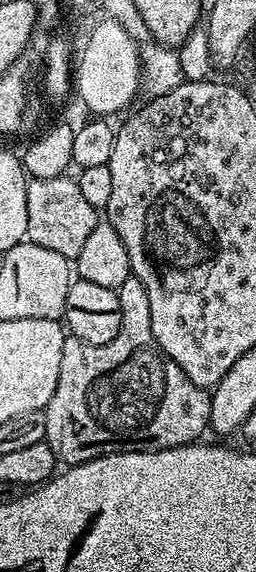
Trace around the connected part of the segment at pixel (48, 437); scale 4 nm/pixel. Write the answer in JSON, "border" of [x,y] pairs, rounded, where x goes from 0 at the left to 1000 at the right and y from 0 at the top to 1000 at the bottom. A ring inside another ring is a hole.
{"border":[[[508,481],[492,488],[492,495],[477,495],[461,510],[477,537],[477,572],[461,572],[461,586],[445,586],[445,593],[430,593],[430,600],[340,603],[328,596],[309,596],[305,591],[277,586],[254,587],[242,600],[242,642],[227,642],[227,670],[211,677],[211,691],[195,691],[188,706],[172,710],[168,719],[180,726],[172,769],[211,788],[223,808],[246,809],[254,815],[313,813],[328,806],[395,799],[418,792],[563,792],[578,785],[676,785],[699,778],[742,778],[777,773],[793,766],[781,762],[793,760],[797,750],[805,757],[816,748],[813,734],[828,703],[816,682],[742,670],[742,663],[727,663],[727,649],[711,649],[711,642],[695,642],[695,635],[680,635],[680,628],[648,622],[625,601],[602,593],[602,579],[586,572],[586,523],[570,523],[570,502],[555,502],[555,495],[535,484]]]}

